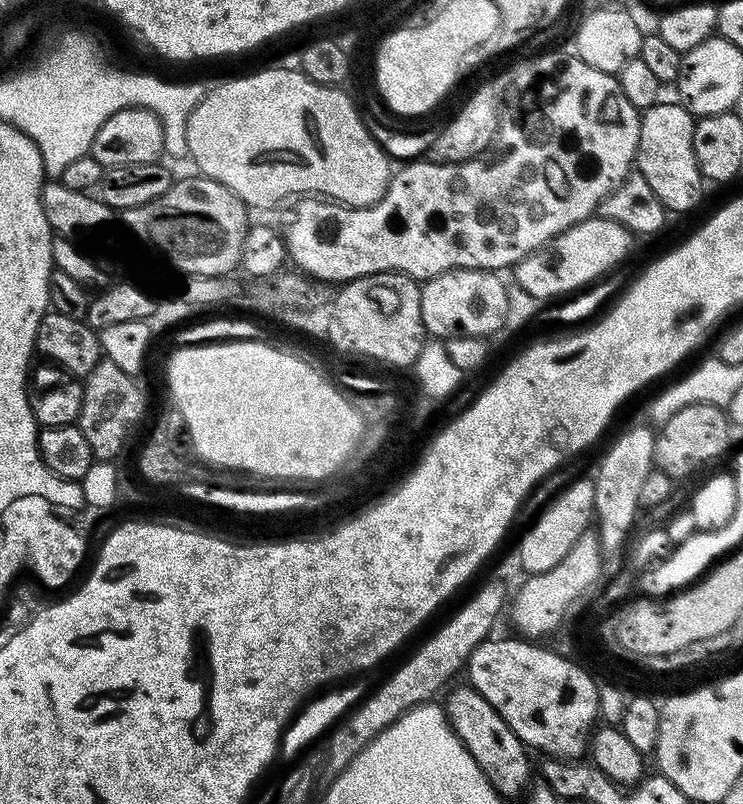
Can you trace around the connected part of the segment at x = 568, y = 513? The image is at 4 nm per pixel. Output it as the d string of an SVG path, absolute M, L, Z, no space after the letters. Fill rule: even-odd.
M591 479L576 480L569 488L564 488L552 500L552 505L533 522L528 533L520 540L518 559L523 571L528 574L546 572L558 566L571 547L578 542L584 531L590 528L596 510L596 495Z

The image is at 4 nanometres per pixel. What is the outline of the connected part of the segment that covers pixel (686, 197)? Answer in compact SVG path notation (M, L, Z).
M661 102L643 109L640 117L640 133L636 147L635 167L650 182L650 190L658 194L665 209L672 212L688 212L704 196L706 181L698 170L694 158L694 126L691 112L679 102Z

